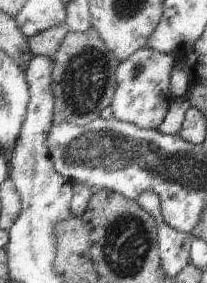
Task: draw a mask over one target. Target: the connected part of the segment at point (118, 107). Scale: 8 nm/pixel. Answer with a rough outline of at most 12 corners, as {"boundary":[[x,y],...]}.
{"boundary":[[145,47],[120,61],[115,119],[163,122],[178,57]]}

